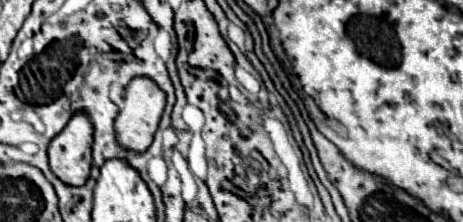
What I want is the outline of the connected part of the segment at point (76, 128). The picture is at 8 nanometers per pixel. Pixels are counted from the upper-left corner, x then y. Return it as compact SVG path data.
M75 113L65 129L51 139L49 165L65 185L83 185L91 169L93 127L85 113Z

